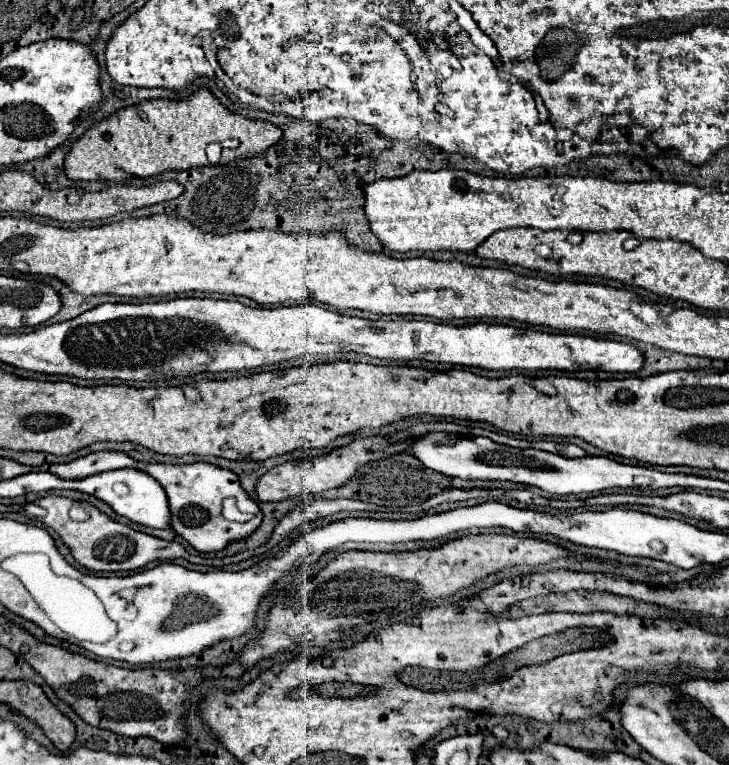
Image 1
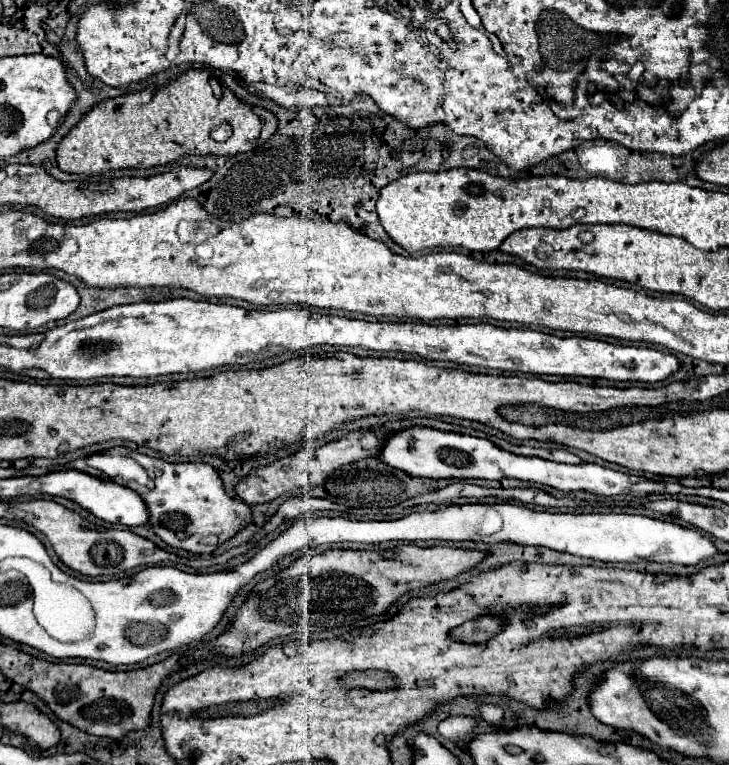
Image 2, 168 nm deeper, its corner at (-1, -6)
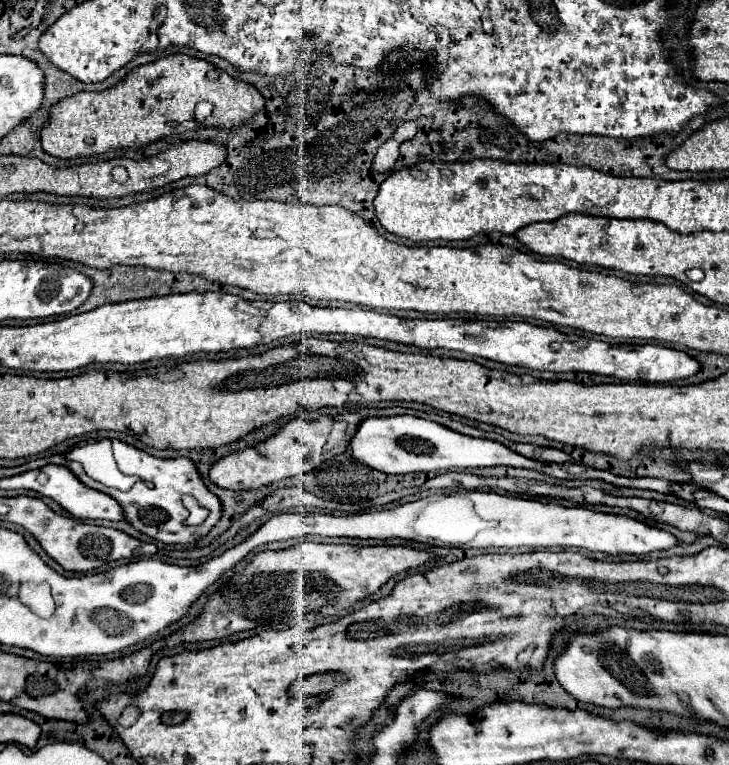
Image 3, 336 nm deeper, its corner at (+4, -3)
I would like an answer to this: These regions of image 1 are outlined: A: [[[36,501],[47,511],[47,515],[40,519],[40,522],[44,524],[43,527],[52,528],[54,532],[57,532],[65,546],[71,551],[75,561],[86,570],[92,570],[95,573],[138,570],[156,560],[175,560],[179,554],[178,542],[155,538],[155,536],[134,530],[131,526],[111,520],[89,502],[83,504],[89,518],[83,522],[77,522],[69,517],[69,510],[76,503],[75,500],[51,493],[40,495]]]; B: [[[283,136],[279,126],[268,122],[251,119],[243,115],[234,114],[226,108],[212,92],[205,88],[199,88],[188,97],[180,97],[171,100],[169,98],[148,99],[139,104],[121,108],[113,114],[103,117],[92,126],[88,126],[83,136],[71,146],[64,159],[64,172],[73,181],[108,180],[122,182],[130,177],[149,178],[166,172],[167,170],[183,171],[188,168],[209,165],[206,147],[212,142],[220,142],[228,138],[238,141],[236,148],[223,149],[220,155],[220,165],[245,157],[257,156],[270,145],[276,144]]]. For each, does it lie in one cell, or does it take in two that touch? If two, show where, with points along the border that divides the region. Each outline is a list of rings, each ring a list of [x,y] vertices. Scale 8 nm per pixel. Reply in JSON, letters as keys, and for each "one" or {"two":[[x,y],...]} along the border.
{"A":"one","B":"one"}

